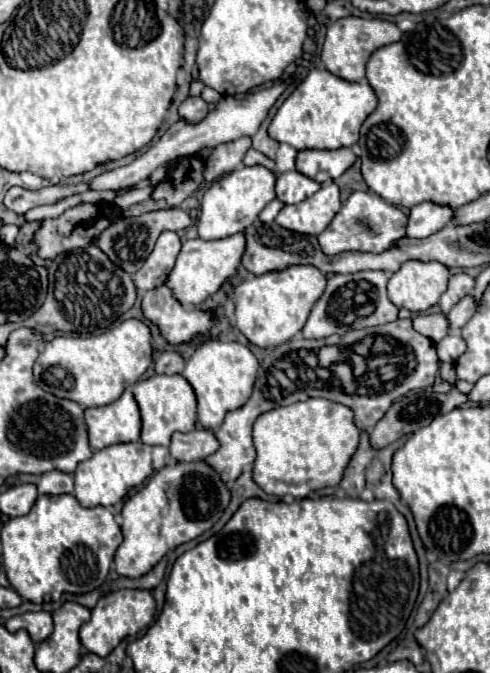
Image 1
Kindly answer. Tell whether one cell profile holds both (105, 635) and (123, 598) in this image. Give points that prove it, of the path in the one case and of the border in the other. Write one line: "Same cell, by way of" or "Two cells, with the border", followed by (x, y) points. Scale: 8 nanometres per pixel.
Same cell, by way of (120, 619)

